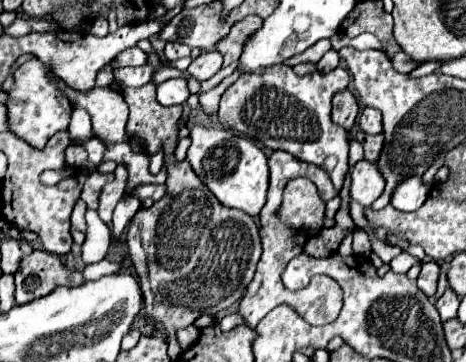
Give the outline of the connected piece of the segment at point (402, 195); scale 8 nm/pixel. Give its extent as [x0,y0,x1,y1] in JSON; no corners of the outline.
[389,176,433,212]

